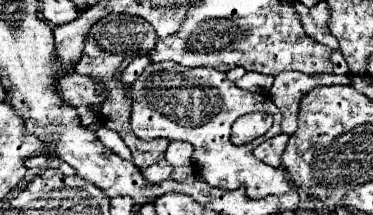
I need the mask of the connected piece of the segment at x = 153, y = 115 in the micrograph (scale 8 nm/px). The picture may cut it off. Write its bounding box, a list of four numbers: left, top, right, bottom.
[131,61,291,199]

